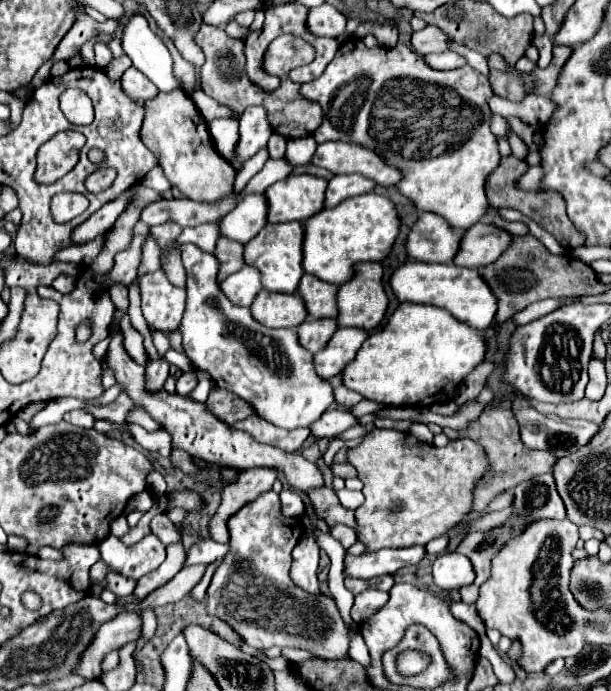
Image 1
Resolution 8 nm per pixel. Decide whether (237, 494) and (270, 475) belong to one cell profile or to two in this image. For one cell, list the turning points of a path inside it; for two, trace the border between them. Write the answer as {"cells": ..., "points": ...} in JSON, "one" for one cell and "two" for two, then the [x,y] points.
{"cells":"one","points":[[245,488],[254,481]]}

